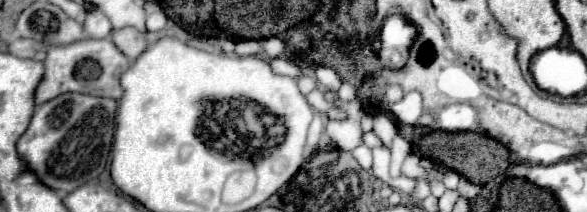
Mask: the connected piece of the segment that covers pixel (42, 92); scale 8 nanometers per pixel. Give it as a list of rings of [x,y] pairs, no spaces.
[[[109,38],[105,40],[79,40],[67,46],[57,46],[47,50],[45,58],[45,74],[35,90],[35,106],[45,104],[65,92],[81,92],[81,94],[93,94],[93,96],[105,96],[119,100],[121,98],[121,86],[119,76],[131,66],[131,60],[113,46]]]

